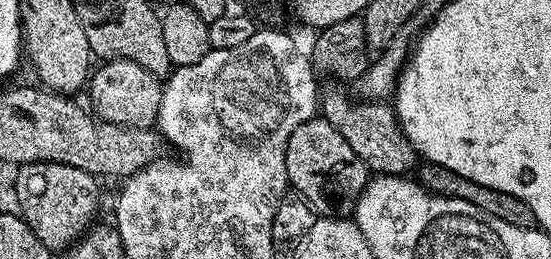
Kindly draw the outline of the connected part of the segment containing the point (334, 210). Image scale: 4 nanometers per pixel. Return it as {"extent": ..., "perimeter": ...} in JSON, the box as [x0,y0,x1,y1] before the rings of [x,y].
{"extent":[286,116,370,217],"perimeter":[[[323,116],[302,122],[286,146],[288,183],[297,188],[299,199],[315,209],[319,217],[349,217],[355,211],[356,200],[370,179],[370,169],[351,149],[346,138]]]}

